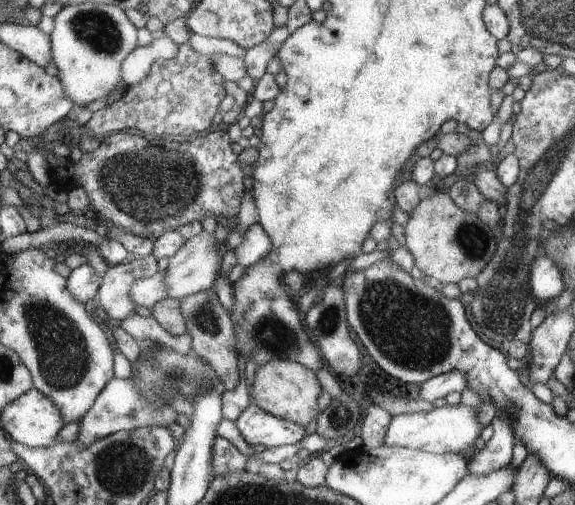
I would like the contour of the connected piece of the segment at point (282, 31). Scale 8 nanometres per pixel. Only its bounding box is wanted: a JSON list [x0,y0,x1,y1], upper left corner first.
[243,23,290,81]

